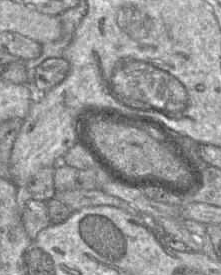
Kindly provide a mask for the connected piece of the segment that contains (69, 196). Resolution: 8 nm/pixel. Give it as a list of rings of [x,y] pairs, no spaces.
[[[101,189],[56,191],[54,198],[61,201],[73,212],[84,207],[107,205],[124,210],[131,215],[140,215],[143,213],[131,204],[106,194]]]

